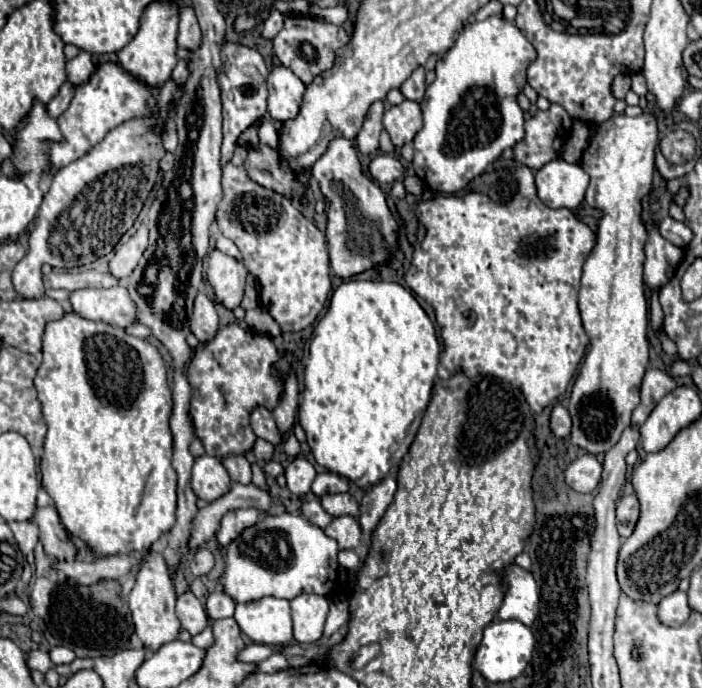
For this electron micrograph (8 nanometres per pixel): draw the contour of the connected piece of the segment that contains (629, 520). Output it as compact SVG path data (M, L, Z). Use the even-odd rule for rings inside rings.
M635 493L623 495L617 501L617 529L621 537L629 537L639 521L639 499Z

